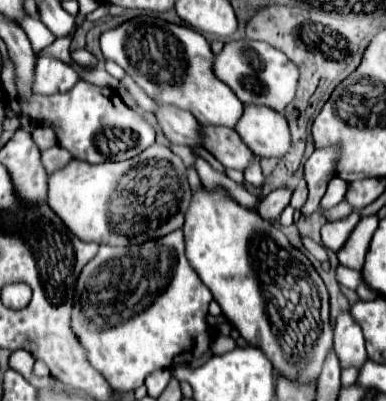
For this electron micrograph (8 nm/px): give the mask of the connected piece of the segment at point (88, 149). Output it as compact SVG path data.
M79 80L63 94L31 94L29 100L19 100L19 108L21 114L29 116L35 124L53 128L59 144L67 148L73 158L91 164L129 160L155 144L155 130L131 108L127 108L115 90L101 88L85 80Z

